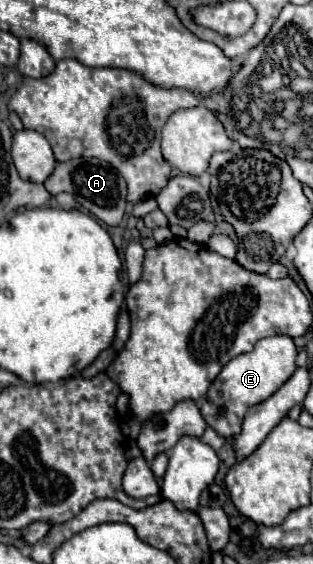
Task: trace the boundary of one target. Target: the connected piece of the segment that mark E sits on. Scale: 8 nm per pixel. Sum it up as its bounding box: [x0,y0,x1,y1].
[198,335,296,439]

